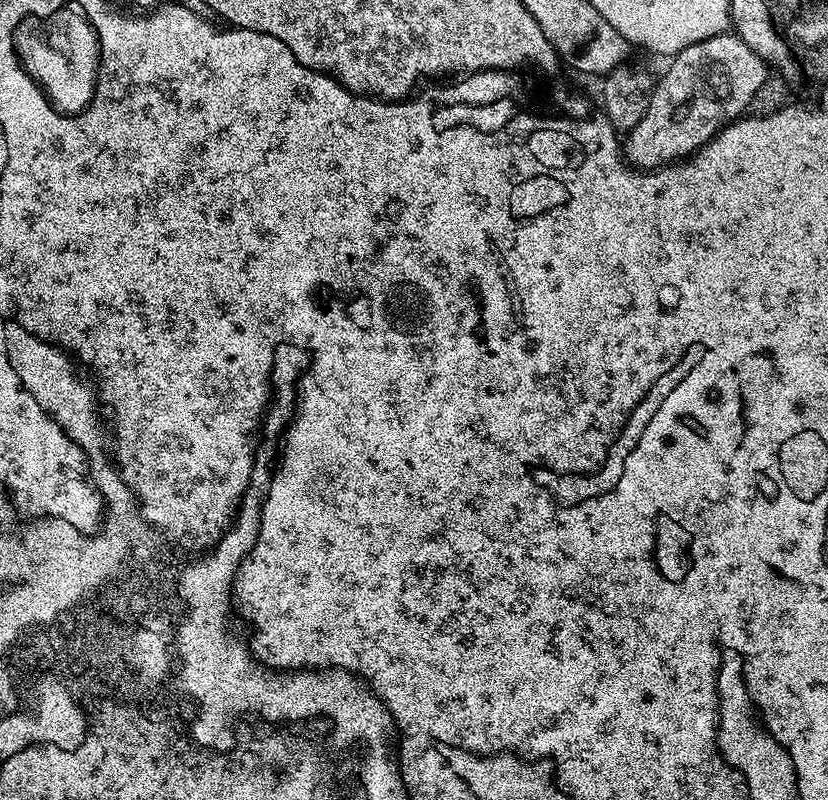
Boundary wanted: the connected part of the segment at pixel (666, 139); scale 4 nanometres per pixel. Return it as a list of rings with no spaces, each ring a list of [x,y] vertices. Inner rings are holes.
[[[735,34],[715,36],[686,46],[671,57],[664,77],[655,81],[646,118],[623,137],[624,163],[633,170],[654,172],[687,160],[717,134],[749,111],[752,99],[770,77],[768,65]],[[745,111],[745,112],[744,112]]]

